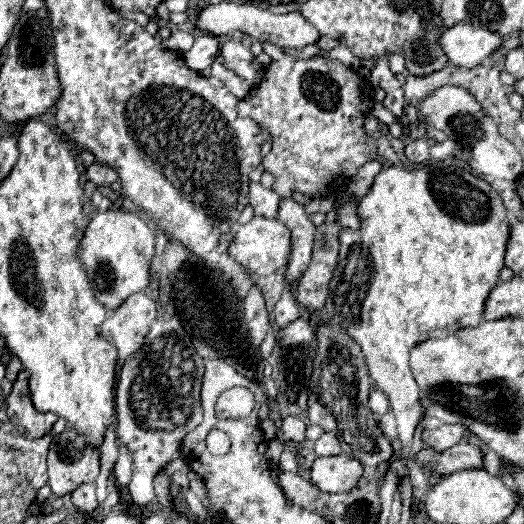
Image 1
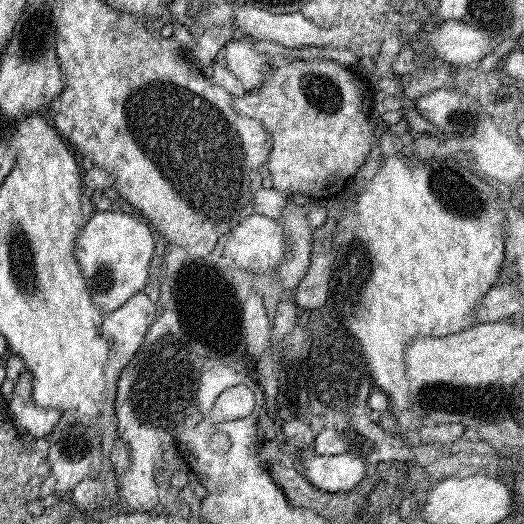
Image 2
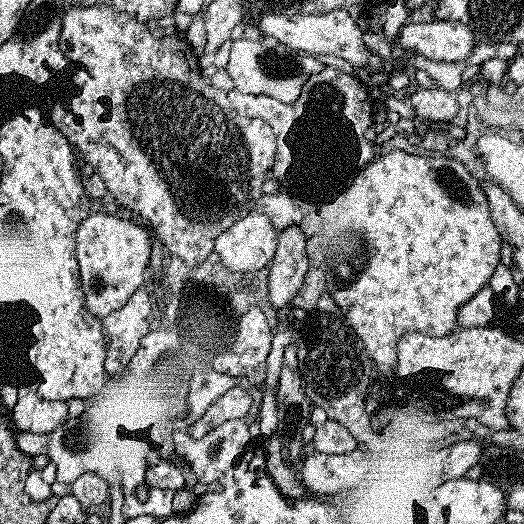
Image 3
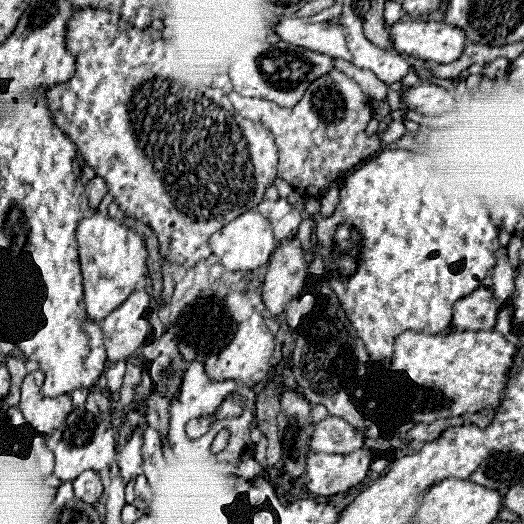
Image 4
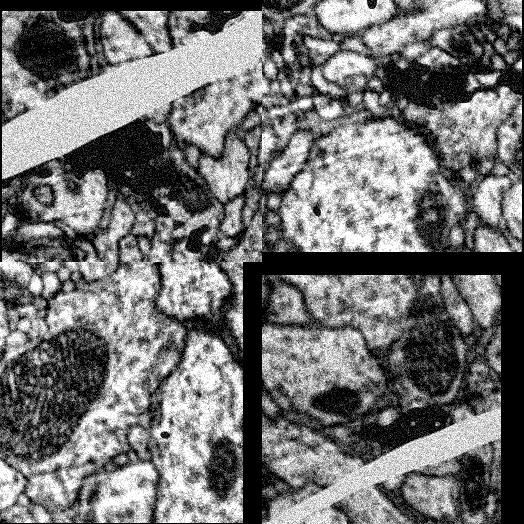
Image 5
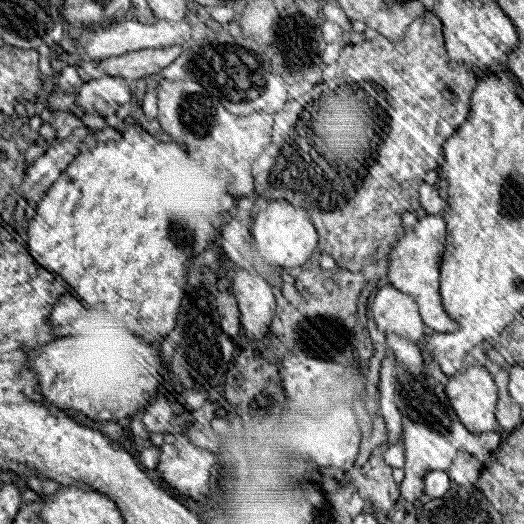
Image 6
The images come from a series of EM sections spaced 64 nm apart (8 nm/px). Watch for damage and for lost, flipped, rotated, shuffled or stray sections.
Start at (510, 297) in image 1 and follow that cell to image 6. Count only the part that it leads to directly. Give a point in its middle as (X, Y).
(70, 318)

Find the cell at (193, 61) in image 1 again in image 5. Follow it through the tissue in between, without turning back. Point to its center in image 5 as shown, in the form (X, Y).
(19, 273)

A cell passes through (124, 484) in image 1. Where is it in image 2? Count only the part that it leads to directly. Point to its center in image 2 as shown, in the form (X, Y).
(118, 461)

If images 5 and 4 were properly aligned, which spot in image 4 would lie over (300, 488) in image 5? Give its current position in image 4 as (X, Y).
(458, 482)

